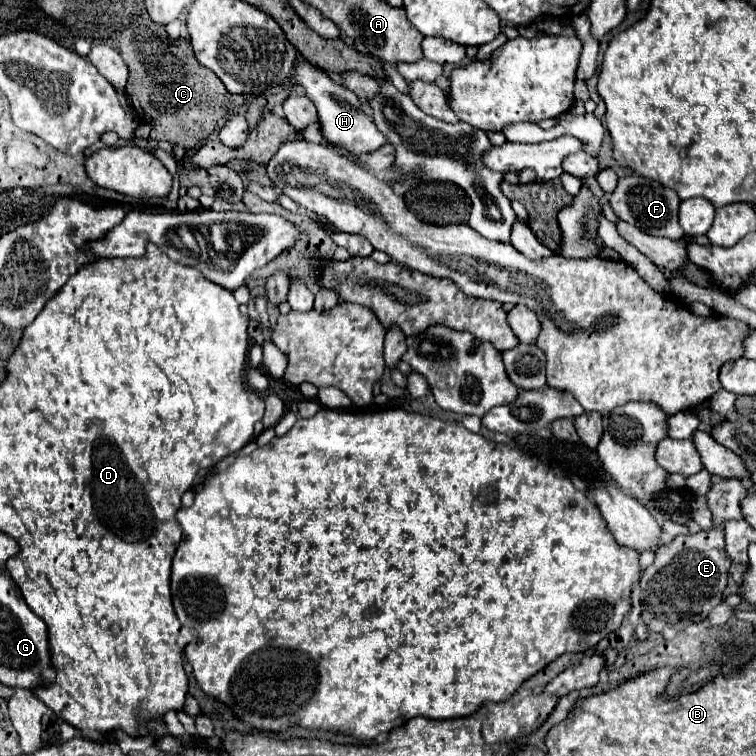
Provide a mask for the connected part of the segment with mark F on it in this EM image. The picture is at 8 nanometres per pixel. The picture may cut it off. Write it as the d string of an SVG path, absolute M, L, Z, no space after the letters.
M632 174L632 176L620 178L616 190L610 194L610 206L620 220L640 228L644 234L662 236L670 240L680 240L684 236L684 230L680 230L680 224L678 224L678 206L680 206L678 194L644 176Z

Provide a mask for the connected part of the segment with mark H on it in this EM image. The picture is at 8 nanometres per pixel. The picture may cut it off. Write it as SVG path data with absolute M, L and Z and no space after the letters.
M302 58L298 60L298 68L294 72L294 84L304 86L306 96L316 104L318 118L320 118L322 132L324 132L326 140L330 140L334 144L340 144L340 146L346 146L354 154L376 150L376 148L386 144L386 138L378 132L378 128L374 126L370 114L366 112L366 108L362 108L356 94L352 94L344 86L336 84L326 74L320 74L318 68L314 64L310 64L308 60L302 60Z

